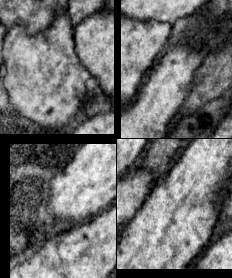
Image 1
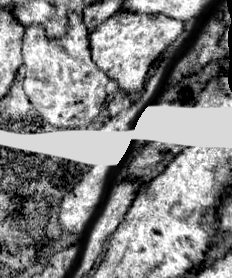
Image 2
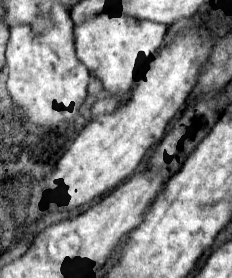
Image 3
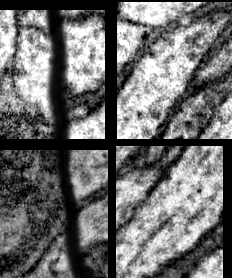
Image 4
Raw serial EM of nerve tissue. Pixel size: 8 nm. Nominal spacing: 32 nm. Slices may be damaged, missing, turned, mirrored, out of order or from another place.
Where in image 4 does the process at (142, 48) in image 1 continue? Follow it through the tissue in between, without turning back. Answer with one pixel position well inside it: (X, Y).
(86, 52)

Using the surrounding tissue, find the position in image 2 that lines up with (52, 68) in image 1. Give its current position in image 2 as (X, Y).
(73, 78)

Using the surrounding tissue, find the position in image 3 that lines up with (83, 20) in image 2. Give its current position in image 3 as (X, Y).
(70, 16)

